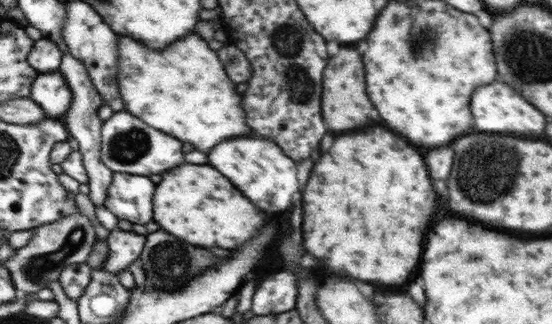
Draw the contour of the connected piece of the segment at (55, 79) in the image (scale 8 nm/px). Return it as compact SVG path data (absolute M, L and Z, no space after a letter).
M60 71L42 73L33 83L31 99L47 112L49 118L64 121L66 111L73 104L73 91Z

